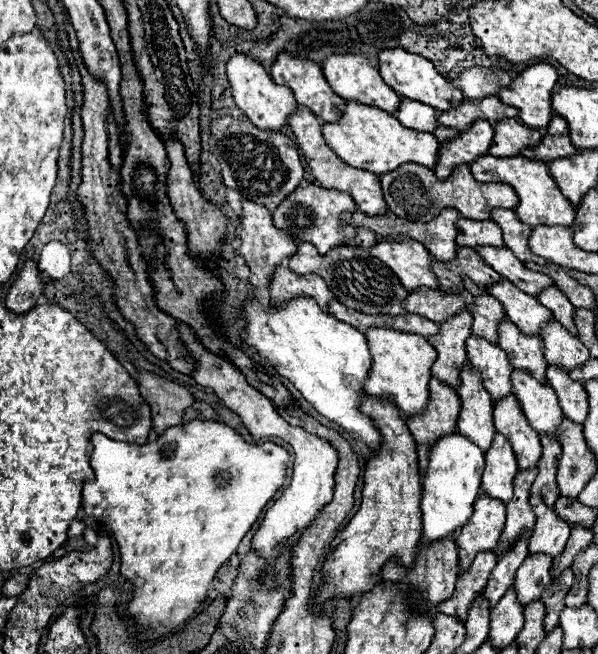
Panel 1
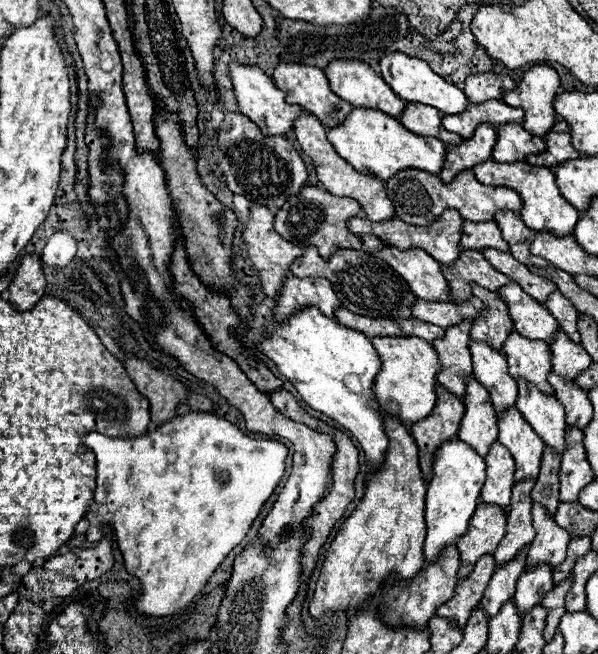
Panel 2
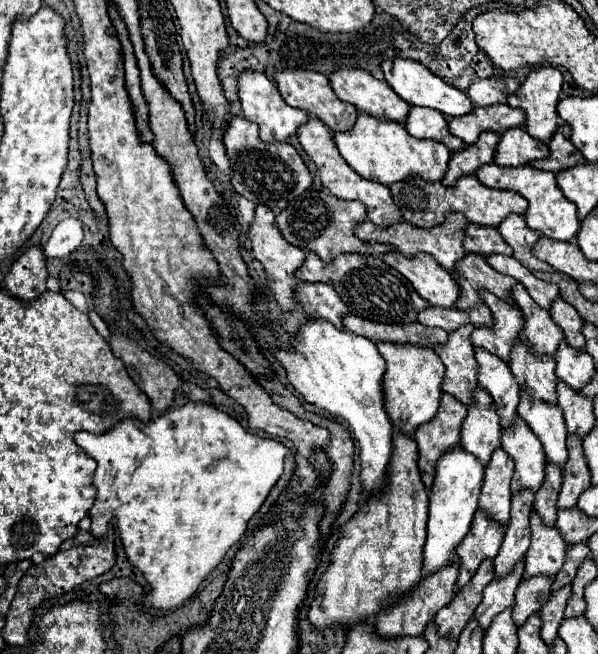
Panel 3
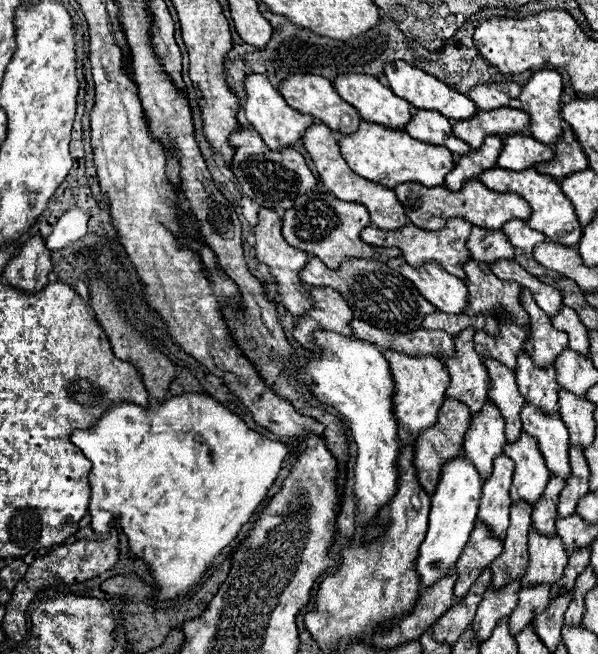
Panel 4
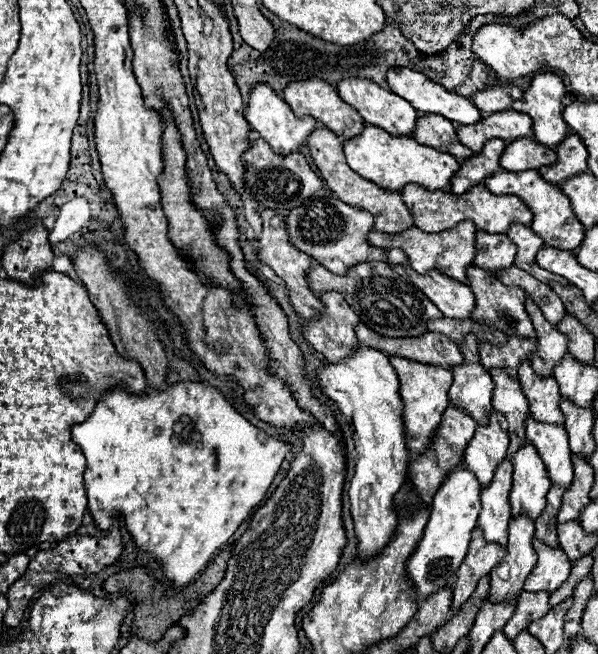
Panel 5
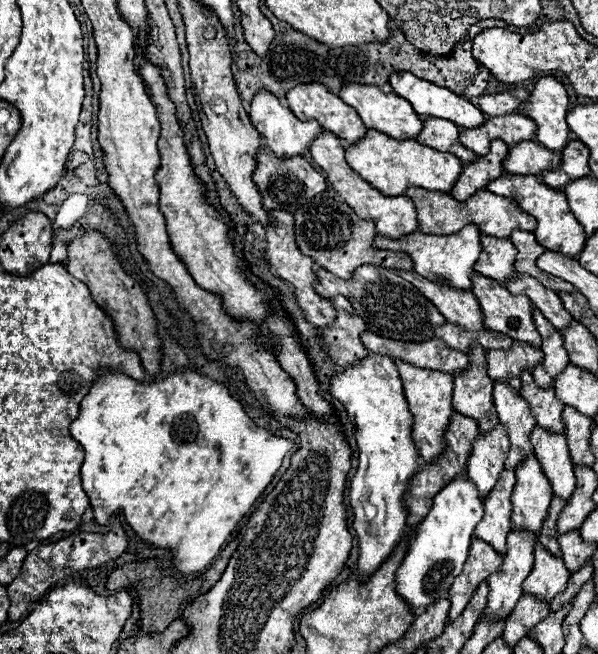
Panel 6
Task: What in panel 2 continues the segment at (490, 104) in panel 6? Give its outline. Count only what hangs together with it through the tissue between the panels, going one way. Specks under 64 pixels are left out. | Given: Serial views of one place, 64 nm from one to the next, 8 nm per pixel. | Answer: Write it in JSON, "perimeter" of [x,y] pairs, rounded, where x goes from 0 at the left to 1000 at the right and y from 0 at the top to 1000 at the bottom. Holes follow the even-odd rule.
{"perimeter":[[[826,110],[813,113],[793,113],[783,116],[776,128],[776,144],[783,147],[786,156],[813,156],[813,153],[839,153],[846,135],[839,122]]]}

